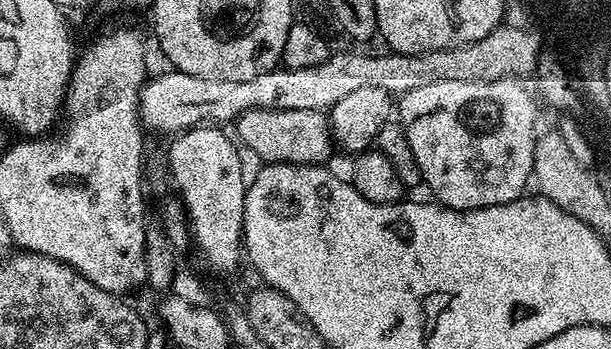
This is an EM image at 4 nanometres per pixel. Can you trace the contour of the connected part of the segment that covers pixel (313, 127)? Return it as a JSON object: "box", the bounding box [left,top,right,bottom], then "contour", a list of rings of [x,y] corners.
{"box":[234,110,334,166],"contour":[[[248,110],[235,119],[234,129],[239,141],[256,152],[264,164],[289,162],[299,166],[318,166],[327,163],[334,151],[330,118],[323,110]]]}

